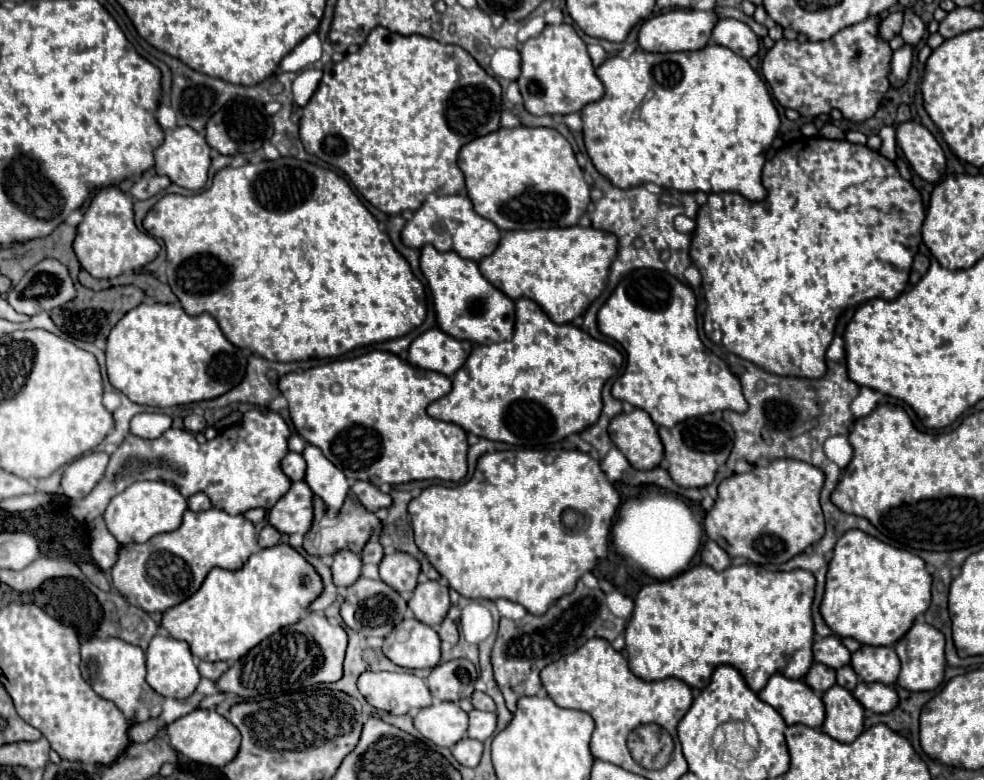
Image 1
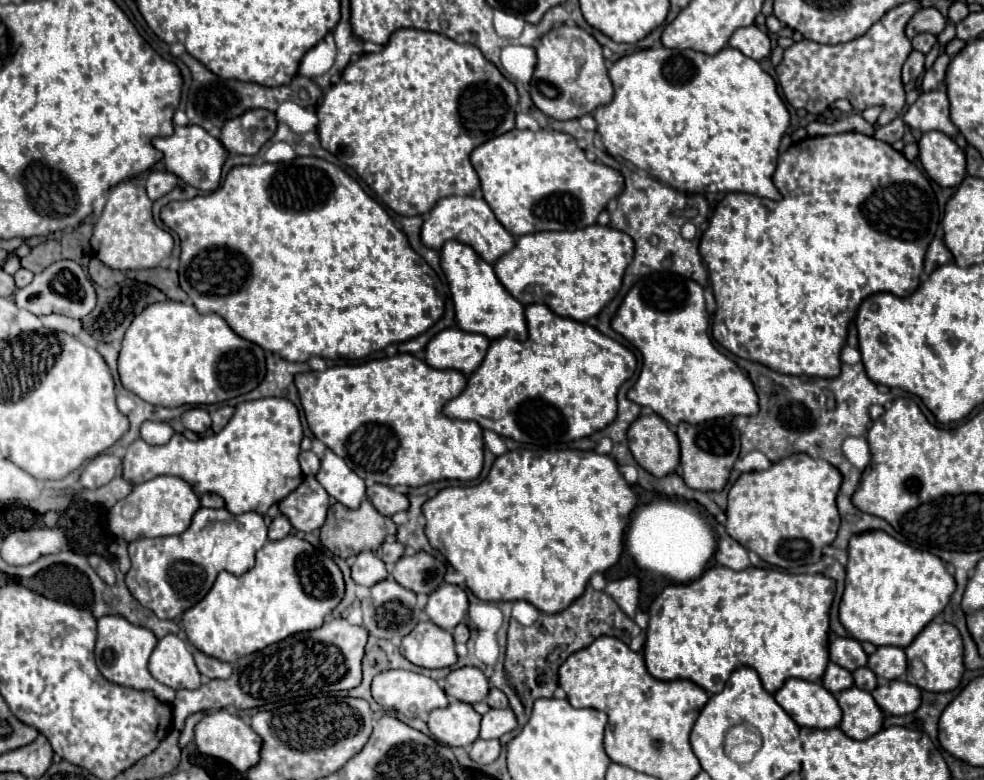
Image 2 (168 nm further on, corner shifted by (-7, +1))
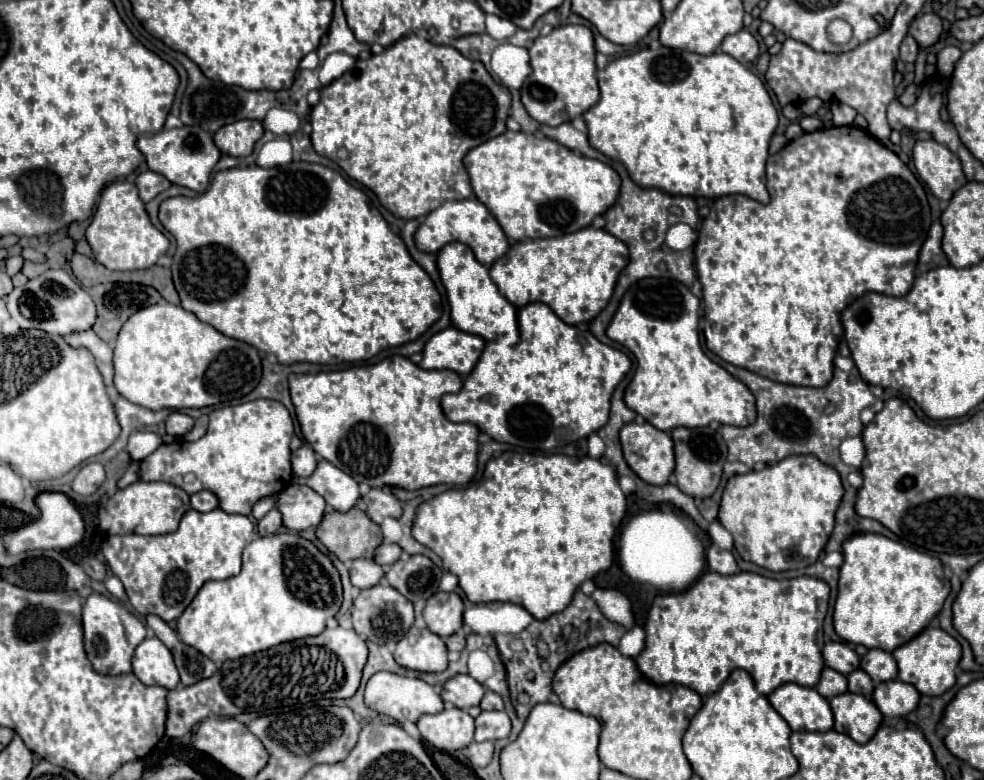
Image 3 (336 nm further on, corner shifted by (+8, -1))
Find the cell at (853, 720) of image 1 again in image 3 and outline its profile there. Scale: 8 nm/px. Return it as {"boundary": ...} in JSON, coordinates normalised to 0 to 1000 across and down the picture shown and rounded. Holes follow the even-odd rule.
{"boundary":[[[861,886],[845,894],[842,904],[849,917],[847,935],[851,940],[863,942],[869,953],[881,953],[897,924],[897,917],[887,904],[887,899],[877,891]]]}

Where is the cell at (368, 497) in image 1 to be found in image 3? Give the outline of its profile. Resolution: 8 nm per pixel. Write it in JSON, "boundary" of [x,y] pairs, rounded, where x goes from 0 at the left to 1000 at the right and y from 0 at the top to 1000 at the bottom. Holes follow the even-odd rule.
{"boundary":[[[377,627],[367,640],[373,647],[373,660],[381,671],[387,671],[391,663],[405,663],[408,660],[408,647],[399,632],[393,632],[389,627]]]}

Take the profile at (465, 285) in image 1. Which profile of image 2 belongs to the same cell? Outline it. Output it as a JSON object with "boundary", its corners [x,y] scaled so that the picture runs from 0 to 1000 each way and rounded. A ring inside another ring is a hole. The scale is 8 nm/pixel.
{"boundary":[[[455,309],[449,317],[449,345],[453,350],[457,376],[463,394],[463,417],[470,424],[488,427],[496,435],[520,432],[524,437],[537,435],[533,391],[524,386],[512,365],[506,360],[502,342],[494,337],[478,314],[467,309]]]}

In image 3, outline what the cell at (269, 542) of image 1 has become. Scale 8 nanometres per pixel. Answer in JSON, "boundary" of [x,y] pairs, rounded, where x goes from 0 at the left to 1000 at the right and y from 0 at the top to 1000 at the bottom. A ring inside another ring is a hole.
{"boundary":[[[277,650],[263,671],[261,671],[261,678],[263,678],[263,688],[271,688],[271,686],[277,686],[284,681],[286,676],[286,658]]]}

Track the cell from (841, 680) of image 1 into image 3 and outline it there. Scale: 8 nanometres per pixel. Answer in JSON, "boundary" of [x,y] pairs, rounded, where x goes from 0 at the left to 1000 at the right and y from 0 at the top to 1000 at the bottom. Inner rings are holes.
{"boundary":[[[869,858],[867,863],[861,865],[861,873],[863,873],[863,886],[865,886],[865,888],[875,888],[875,891],[879,891],[879,894],[885,894],[889,878],[887,878],[885,868],[883,868],[879,860]]]}

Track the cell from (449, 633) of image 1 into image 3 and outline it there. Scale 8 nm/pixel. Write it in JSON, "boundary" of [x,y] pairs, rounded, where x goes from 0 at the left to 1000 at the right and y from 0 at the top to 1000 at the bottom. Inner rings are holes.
{"boundary":[[[466,806],[466,809],[460,812],[458,817],[454,817],[454,819],[452,819],[452,827],[454,827],[454,832],[468,835],[468,832],[473,829],[473,812],[471,812],[471,806]]]}

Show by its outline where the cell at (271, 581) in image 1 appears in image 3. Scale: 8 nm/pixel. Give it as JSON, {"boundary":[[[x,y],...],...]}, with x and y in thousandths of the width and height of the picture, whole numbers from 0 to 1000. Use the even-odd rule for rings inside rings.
{"boundary":[[[279,683],[261,688],[247,706],[245,735],[229,745],[210,745],[186,788],[180,794],[180,812],[186,824],[198,829],[218,850],[237,847],[253,837],[269,835],[286,822],[300,822],[312,814],[322,814],[330,806],[330,796],[345,783],[347,742],[336,717],[318,696],[298,683]]]}

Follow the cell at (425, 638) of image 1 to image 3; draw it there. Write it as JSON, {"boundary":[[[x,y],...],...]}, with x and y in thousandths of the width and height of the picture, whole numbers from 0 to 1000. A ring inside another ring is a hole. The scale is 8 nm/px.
{"boundary":[[[422,801],[403,824],[401,847],[408,855],[420,860],[452,860],[454,829],[450,819],[436,806],[424,806]]]}

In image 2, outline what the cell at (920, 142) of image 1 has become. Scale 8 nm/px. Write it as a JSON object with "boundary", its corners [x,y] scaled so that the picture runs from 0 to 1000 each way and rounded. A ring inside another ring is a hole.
{"boundary":[[[945,168],[933,181],[935,206],[955,240],[974,240],[982,227],[980,194],[959,171]]]}

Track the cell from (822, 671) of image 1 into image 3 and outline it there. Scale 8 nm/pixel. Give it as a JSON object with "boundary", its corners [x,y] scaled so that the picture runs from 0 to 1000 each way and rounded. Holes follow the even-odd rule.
{"boundary":[[[838,855],[834,863],[832,876],[828,878],[830,888],[834,888],[838,896],[849,894],[851,888],[859,888],[861,886],[861,868],[857,863],[851,863],[849,858]]]}

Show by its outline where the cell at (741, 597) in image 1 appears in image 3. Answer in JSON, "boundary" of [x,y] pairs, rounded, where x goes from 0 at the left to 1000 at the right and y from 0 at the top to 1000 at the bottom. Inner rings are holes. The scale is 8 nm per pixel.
{"boundary":[[[718,732],[714,735],[700,755],[692,758],[692,760],[678,760],[678,763],[668,763],[660,786],[658,786],[658,796],[655,796],[655,832],[645,842],[645,850],[649,855],[649,860],[664,873],[666,878],[678,878],[678,876],[692,876],[704,886],[708,886],[712,894],[725,891],[733,876],[737,873],[737,868],[741,868],[741,863],[745,858],[757,858],[759,863],[763,863],[765,873],[771,878],[771,888],[773,891],[782,891],[786,883],[790,883],[794,876],[810,876],[810,878],[818,878],[818,881],[828,881],[836,858],[836,842],[834,842],[834,829],[836,829],[836,794],[840,786],[840,776],[842,776],[842,750],[834,742],[828,740],[810,740],[810,742],[798,742],[798,753],[796,745],[790,742],[779,742],[775,737],[769,735],[747,735],[747,737],[731,737],[727,732]]]}

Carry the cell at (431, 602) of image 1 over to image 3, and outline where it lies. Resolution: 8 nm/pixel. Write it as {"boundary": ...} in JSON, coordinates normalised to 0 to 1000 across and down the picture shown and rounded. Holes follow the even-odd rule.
{"boundary":[[[444,758],[430,781],[430,794],[434,796],[434,804],[444,812],[446,817],[460,814],[471,801],[471,771],[464,760],[452,760]]]}

